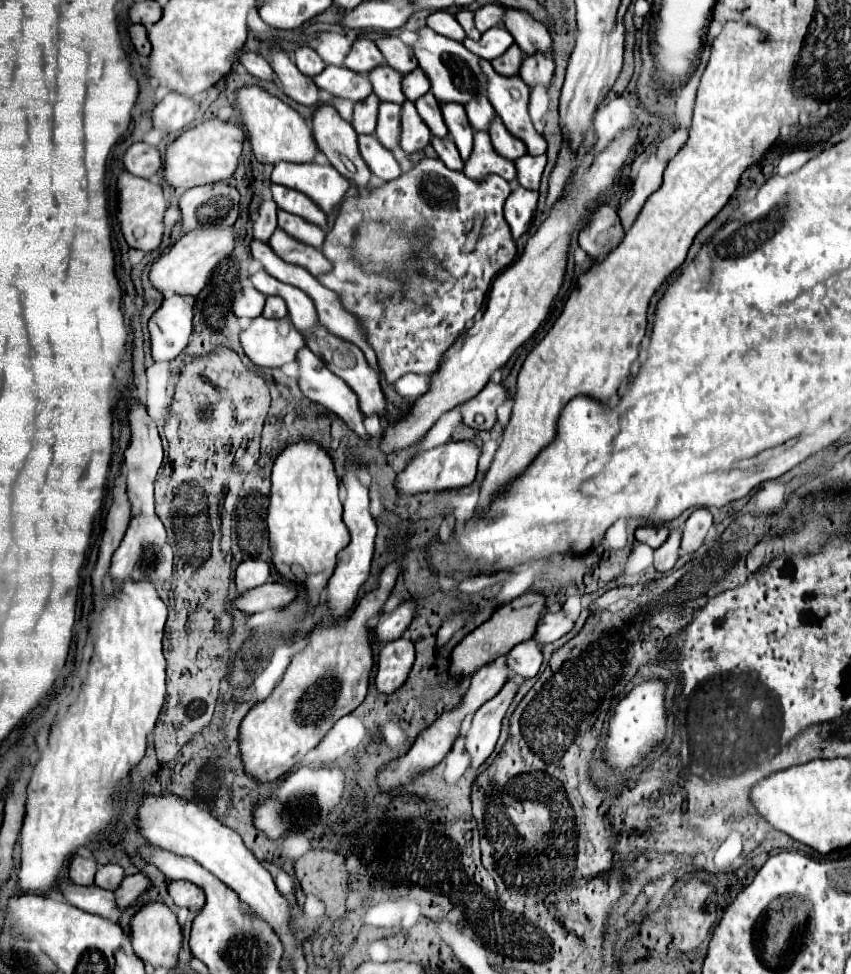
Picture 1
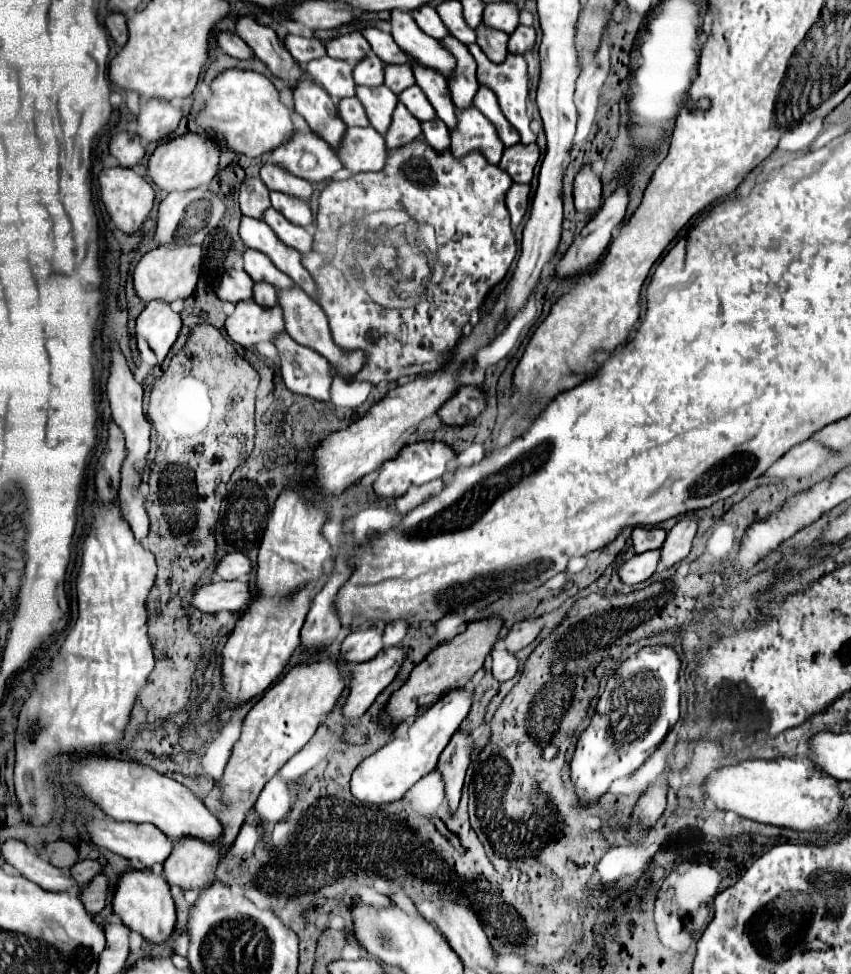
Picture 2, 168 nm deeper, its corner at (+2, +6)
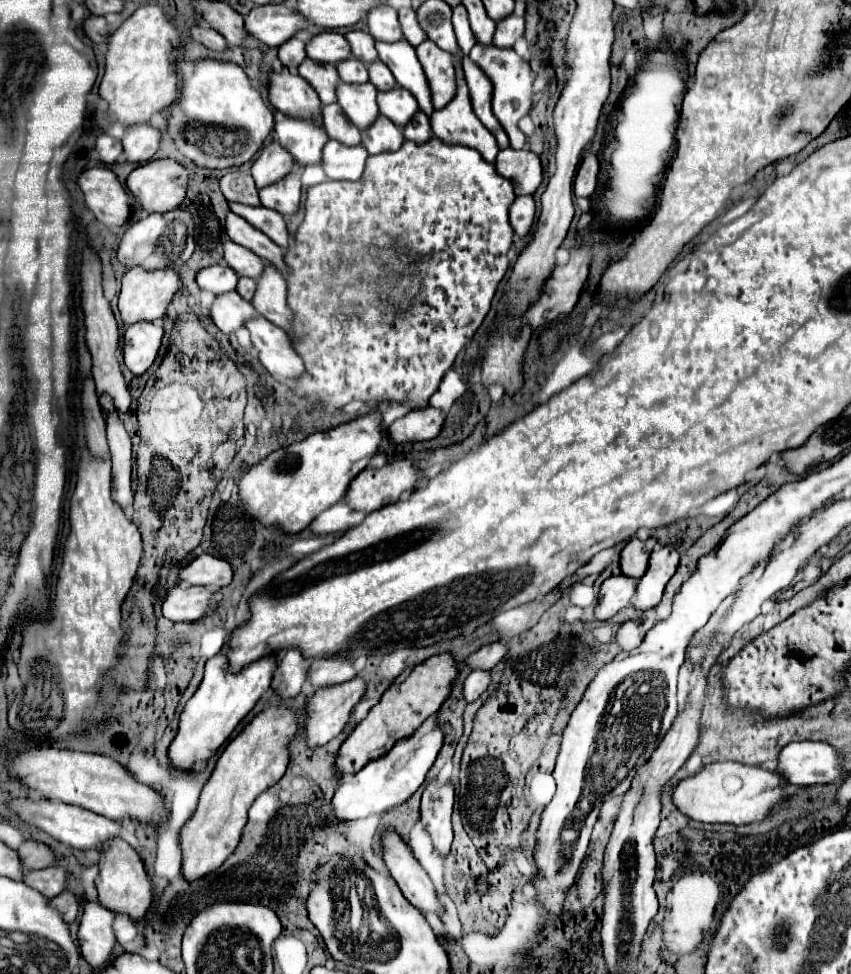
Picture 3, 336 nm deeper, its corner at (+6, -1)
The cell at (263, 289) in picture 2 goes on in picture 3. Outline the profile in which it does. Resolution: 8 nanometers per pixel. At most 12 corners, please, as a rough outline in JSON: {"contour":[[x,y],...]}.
{"contour":[[239,276],[237,292],[251,300],[257,282],[253,278]]}

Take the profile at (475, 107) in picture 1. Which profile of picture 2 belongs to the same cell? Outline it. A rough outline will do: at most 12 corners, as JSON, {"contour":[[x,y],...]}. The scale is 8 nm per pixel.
{"contour":[[455,37],[441,43],[457,59],[449,81],[457,109],[473,105],[479,83],[475,59]]}

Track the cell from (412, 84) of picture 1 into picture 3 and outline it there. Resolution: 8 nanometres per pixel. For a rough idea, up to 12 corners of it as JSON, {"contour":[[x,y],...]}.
{"contour":[[381,60],[371,62],[369,82],[377,90],[391,90],[397,80]]}

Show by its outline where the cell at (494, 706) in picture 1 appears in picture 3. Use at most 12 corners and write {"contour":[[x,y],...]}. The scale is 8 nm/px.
{"contour":[[433,780],[421,822],[439,856],[449,854],[453,786]]}

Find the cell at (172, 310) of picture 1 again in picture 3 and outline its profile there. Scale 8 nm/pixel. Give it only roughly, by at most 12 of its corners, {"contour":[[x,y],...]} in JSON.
{"contour":[[135,322],[123,362],[141,376],[157,358],[163,324]]}

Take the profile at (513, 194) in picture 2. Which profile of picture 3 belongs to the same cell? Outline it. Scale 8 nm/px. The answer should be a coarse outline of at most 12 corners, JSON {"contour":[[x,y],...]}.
{"contour":[[517,196],[509,208],[511,226],[519,236],[531,232],[533,196]]}

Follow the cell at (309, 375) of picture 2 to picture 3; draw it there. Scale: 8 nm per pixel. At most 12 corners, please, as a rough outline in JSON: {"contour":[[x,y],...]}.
{"contour":[[263,316],[247,320],[259,362],[275,380],[305,372],[287,334]]}

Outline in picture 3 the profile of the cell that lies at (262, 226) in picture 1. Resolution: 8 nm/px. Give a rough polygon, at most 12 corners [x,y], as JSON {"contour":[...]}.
{"contour":[[227,172],[223,196],[247,206],[261,204],[251,174]]}

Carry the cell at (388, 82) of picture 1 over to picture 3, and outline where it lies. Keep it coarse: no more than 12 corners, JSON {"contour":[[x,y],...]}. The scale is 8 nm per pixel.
{"contour":[[347,58],[335,68],[341,82],[361,84],[369,80],[367,64]]}

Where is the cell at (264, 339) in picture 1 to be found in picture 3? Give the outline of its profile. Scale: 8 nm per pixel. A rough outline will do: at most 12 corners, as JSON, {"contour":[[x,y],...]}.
{"contour":[[237,292],[215,296],[209,312],[215,326],[233,334],[259,316]]}

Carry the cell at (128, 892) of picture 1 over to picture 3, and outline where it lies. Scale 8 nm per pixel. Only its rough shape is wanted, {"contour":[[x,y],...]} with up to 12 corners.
{"contour":[[61,892],[49,906],[61,912],[71,924],[79,912],[79,900],[73,892]]}

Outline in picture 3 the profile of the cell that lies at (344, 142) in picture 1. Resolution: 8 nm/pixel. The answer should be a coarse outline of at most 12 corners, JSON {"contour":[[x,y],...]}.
{"contour":[[287,68],[271,72],[269,102],[293,118],[321,122],[317,92]]}

